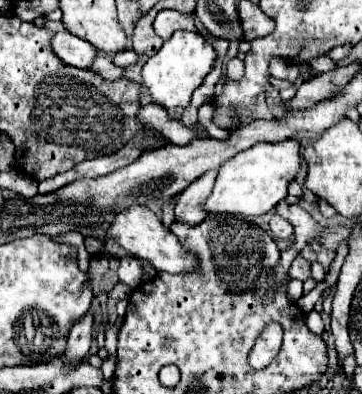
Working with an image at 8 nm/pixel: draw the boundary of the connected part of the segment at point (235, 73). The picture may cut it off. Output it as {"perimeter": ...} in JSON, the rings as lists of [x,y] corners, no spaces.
{"perimeter":[[[238,57],[230,59],[228,65],[226,65],[226,75],[228,75],[230,79],[240,79],[242,73],[244,73],[244,63],[242,63]]]}

